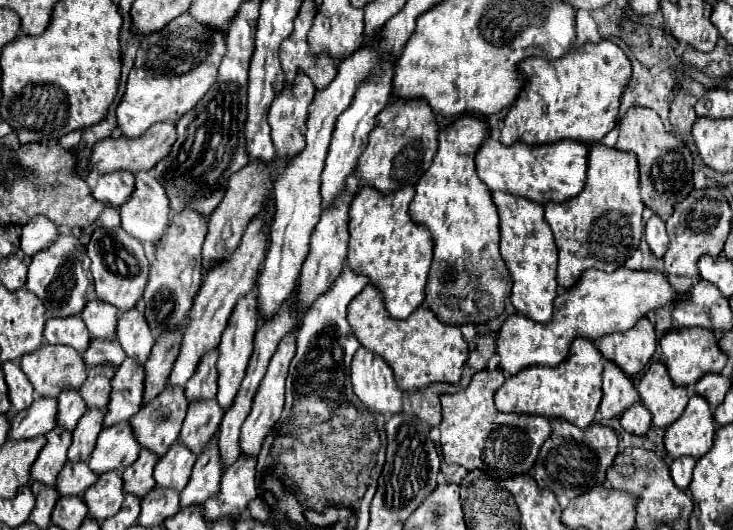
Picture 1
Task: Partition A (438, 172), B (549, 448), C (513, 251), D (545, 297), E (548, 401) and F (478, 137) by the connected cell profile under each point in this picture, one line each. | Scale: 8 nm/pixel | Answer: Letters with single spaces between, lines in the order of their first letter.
A F
B
C D
E

